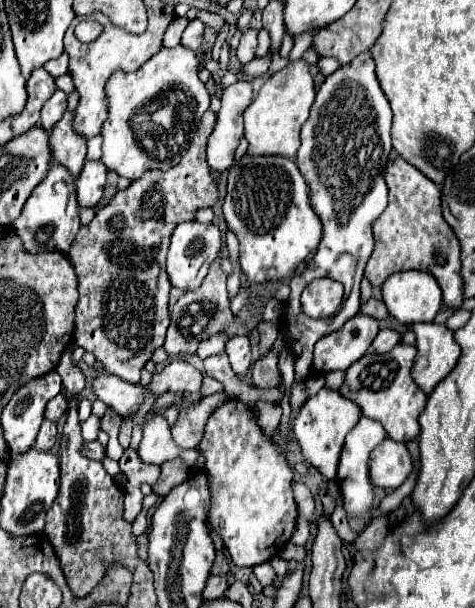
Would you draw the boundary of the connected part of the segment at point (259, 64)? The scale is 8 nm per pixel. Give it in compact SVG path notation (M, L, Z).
M267 53L261 58L255 58L248 65L244 65L238 73L242 73L242 75L246 75L246 77L256 77L262 75L262 73L266 73L270 63L272 61L273 54Z

